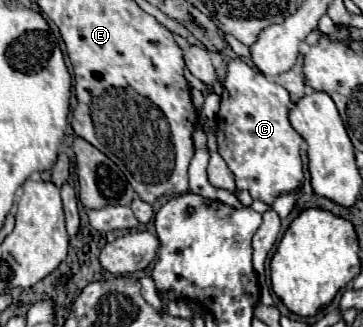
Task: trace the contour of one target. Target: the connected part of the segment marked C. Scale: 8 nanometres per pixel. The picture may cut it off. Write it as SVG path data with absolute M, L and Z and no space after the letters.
M230 60L216 120L218 154L234 172L236 188L248 190L252 198L268 204L280 194L294 192L304 182L300 158L302 136L290 124L290 106L292 100L286 88L268 80L244 60Z

